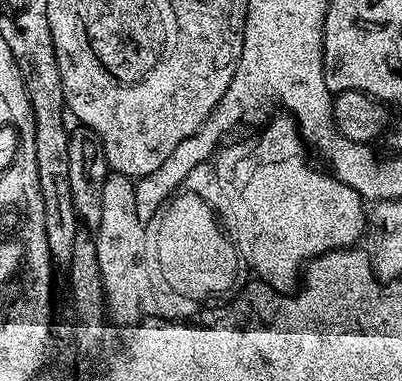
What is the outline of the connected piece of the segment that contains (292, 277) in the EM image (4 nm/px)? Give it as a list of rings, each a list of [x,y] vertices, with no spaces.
[[[280,114],[273,120],[270,118],[254,139],[241,139],[238,143],[229,144],[226,142],[216,152],[215,162],[220,168],[225,196],[230,199],[227,211],[229,222],[242,242],[242,250],[249,254],[250,262],[261,271],[261,275],[289,293],[298,286],[303,275],[303,265],[328,251],[352,248],[356,244],[353,242],[366,234],[367,203],[354,187],[343,185],[343,181],[336,179],[328,170],[320,171],[309,160],[305,152],[306,140],[300,135],[302,132],[292,114]]]

